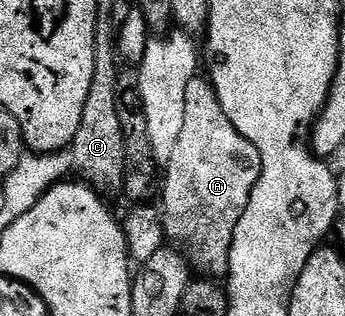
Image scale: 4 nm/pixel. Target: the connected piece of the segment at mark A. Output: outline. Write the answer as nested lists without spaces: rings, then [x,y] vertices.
[[[206,77],[189,80],[189,88],[185,88],[185,124],[165,170],[167,175],[161,178],[161,213],[166,241],[200,275],[226,275],[233,232],[249,204],[263,165],[257,148],[225,116],[225,108],[221,108],[221,100],[217,100],[217,92]]]

